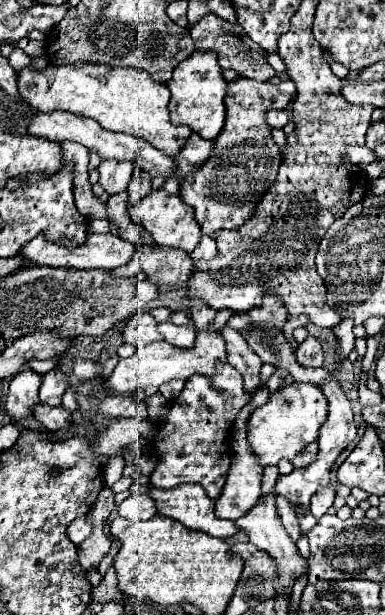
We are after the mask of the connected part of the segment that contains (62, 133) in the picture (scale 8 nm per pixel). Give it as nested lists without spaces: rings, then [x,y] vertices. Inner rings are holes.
[[[49,112],[49,114],[35,114],[29,134],[33,136],[43,136],[47,140],[59,142],[59,140],[71,140],[87,150],[95,152],[101,156],[101,160],[129,160],[135,162],[139,168],[143,168],[149,176],[163,176],[163,178],[173,178],[175,176],[175,160],[169,156],[163,156],[155,146],[147,144],[147,140],[139,140],[135,136],[127,136],[125,133],[107,132],[105,128],[99,128],[95,120],[83,118],[83,116],[71,116],[65,112]]]

